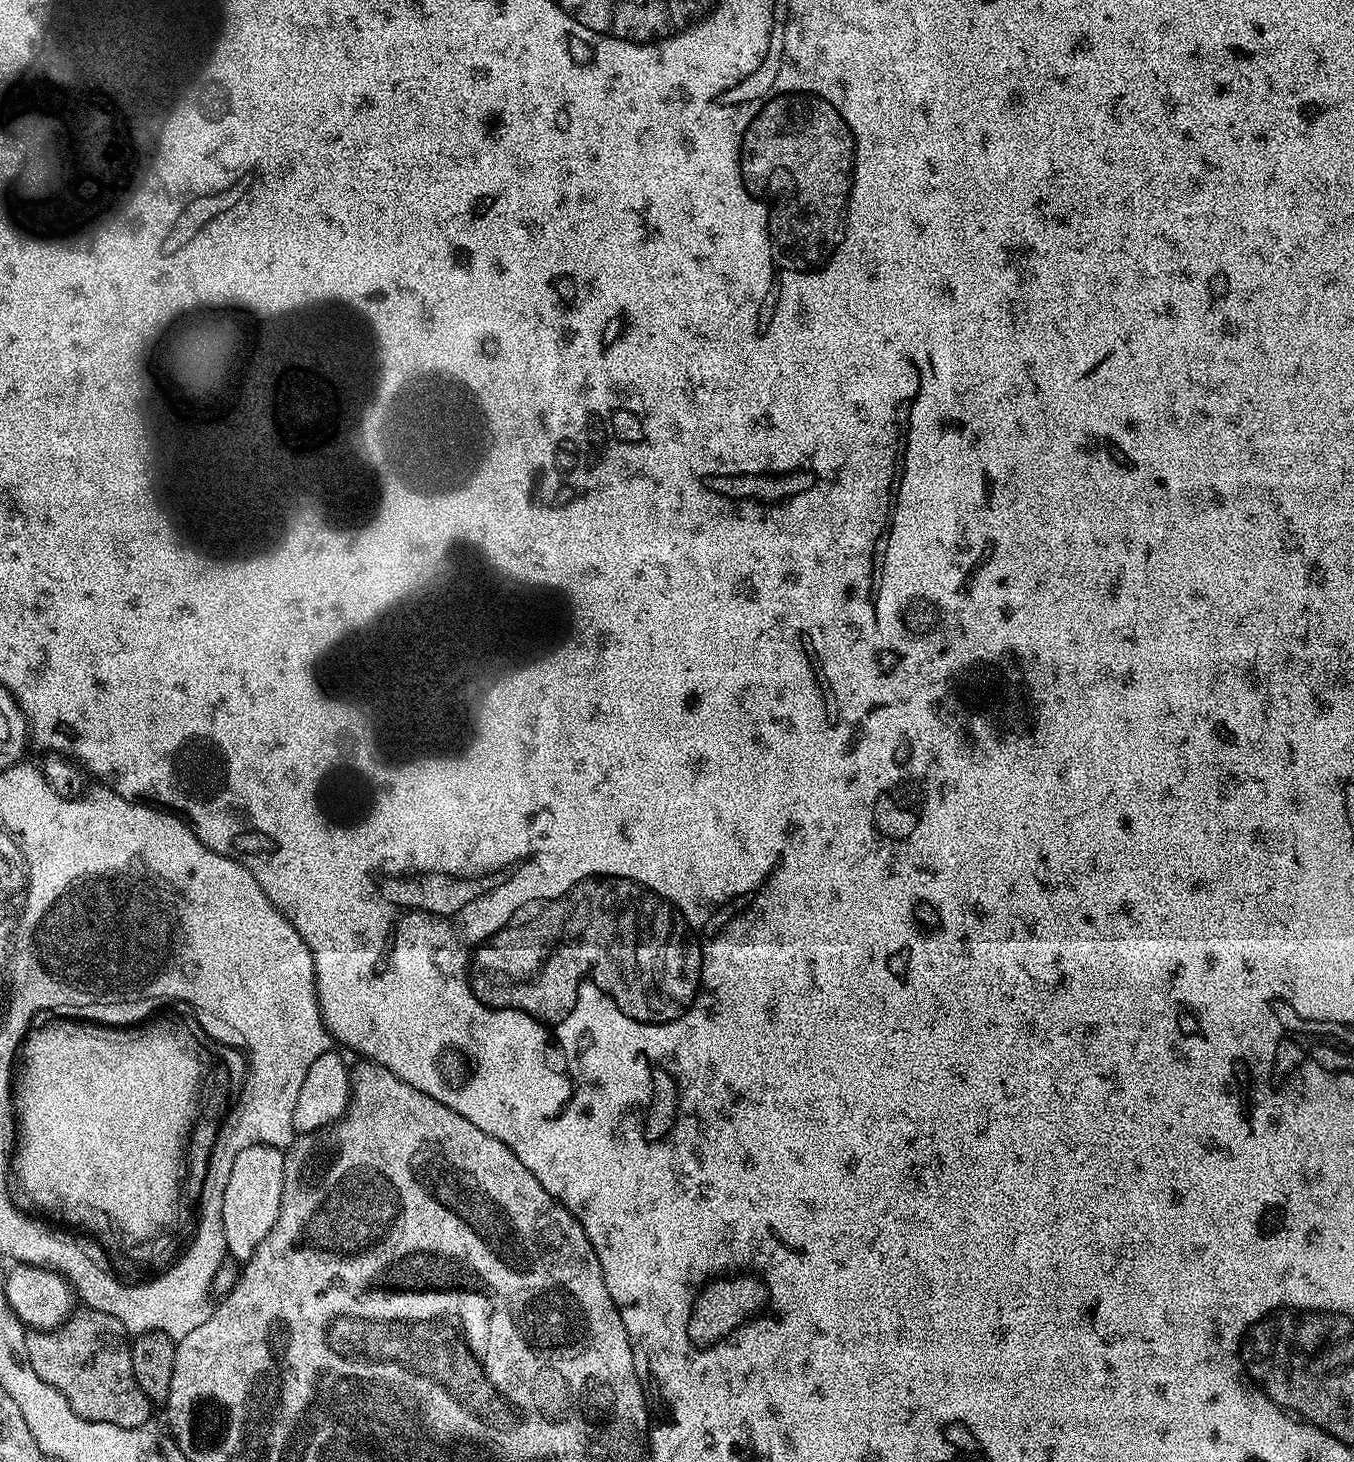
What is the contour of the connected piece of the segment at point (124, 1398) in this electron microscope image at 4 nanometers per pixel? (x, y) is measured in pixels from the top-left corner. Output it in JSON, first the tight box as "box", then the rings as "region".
{"box":[26,1310,153,1428],"region":[[[91,1310],[73,1311],[53,1332],[32,1332],[26,1335],[26,1354],[30,1358],[30,1366],[34,1366],[34,1374],[42,1378],[42,1382],[50,1382],[54,1390],[58,1390],[70,1402],[74,1414],[90,1422],[110,1422],[114,1426],[137,1428],[153,1419],[152,1401],[142,1394],[142,1386],[134,1382],[134,1366],[130,1362],[130,1334],[118,1322],[118,1318],[110,1318],[110,1314],[102,1314]]]}

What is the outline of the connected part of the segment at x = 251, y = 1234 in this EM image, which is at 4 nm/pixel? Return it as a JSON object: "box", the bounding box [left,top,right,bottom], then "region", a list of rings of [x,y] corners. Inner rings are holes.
{"box":[222,1144,284,1262],"region":[[[269,1144],[250,1146],[242,1150],[230,1170],[229,1185],[223,1194],[222,1220],[228,1253],[247,1262],[273,1229],[281,1206],[284,1152]]]}

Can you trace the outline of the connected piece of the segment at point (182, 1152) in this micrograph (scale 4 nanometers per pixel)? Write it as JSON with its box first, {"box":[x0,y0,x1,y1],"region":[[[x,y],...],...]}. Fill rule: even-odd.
{"box":[10,1018,212,1259],"region":[[[152,1018],[147,1022],[141,1022],[135,1026],[109,1026],[107,1024],[97,1024],[95,1022],[83,1022],[84,1024],[75,1024],[72,1020],[56,1020],[53,1024],[44,1024],[41,1028],[33,1027],[28,1035],[22,1041],[22,1064],[24,1060],[24,1072],[17,1071],[14,1076],[14,1087],[12,1090],[12,1102],[14,1111],[16,1113],[16,1146],[14,1149],[14,1159],[10,1165],[11,1171],[14,1173],[14,1180],[20,1183],[20,1188],[37,1204],[37,1209],[43,1210],[44,1208],[60,1208],[60,1204],[80,1204],[80,1200],[84,1200],[84,1204],[96,1204],[96,1208],[104,1208],[104,1212],[108,1212],[108,1216],[112,1216],[112,1220],[116,1220],[116,1224],[120,1224],[120,1228],[124,1228],[124,1232],[128,1232],[128,1252],[132,1252],[134,1257],[155,1257],[161,1259],[168,1252],[167,1248],[172,1243],[177,1243],[180,1231],[182,1230],[186,1218],[192,1209],[197,1207],[200,1199],[200,1191],[204,1185],[204,1175],[206,1174],[206,1166],[208,1159],[204,1156],[204,1146],[206,1150],[212,1149],[211,1142],[204,1142],[204,1144],[196,1144],[194,1140],[188,1138],[188,1120],[190,1120],[190,1110],[188,1106],[184,1106],[182,1096],[182,1074],[180,1074],[180,1050],[184,1048],[184,1044],[193,1044],[190,1042],[180,1027],[185,1024],[185,1021],[180,1018],[173,1020],[156,1020],[160,1018]]]}

